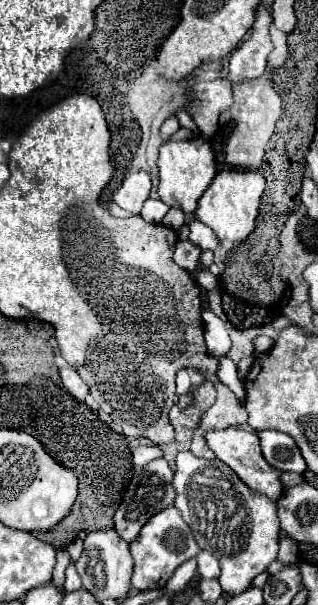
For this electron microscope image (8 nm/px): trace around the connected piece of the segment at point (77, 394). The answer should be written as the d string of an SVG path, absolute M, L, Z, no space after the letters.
M65 367L59 371L61 375L61 381L65 385L65 389L77 399L79 402L84 402L87 393L89 393L89 387L85 385L85 381L79 377L79 373L73 369L73 367Z

